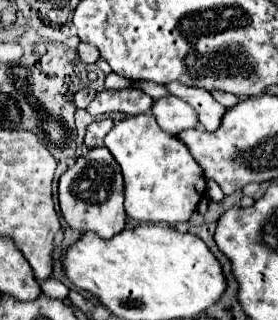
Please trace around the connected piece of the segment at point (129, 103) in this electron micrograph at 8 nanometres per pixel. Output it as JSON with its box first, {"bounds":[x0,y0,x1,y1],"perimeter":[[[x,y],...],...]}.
{"bounds":[87,86,153,118],"perimeter":[[[129,86],[123,90],[97,92],[93,102],[87,106],[87,112],[95,118],[99,118],[103,114],[111,114],[111,112],[137,116],[137,114],[151,112],[151,106],[153,106],[151,96],[147,96],[143,90],[139,90],[135,86]]]}

